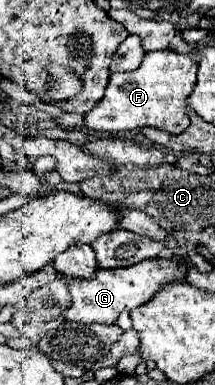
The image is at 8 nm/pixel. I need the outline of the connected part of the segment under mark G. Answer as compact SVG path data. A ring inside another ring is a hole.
M144 259L124 269L100 269L92 281L68 281L72 293L72 307L64 311L66 321L76 323L104 323L114 325L122 311L132 311L148 303L164 285L186 279L186 265L180 259Z

